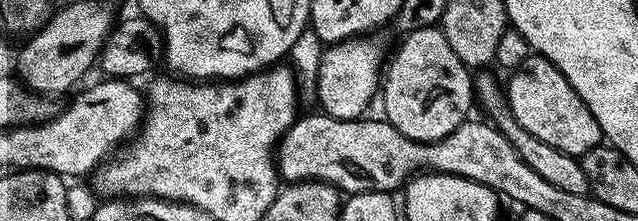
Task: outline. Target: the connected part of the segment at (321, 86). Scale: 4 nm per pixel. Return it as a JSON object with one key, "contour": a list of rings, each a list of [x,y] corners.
{"contour":[[[360,36],[355,39],[347,39],[343,42],[338,43],[332,43],[331,45],[328,45],[322,54],[321,58],[321,65],[318,69],[318,80],[316,82],[316,101],[320,102],[321,106],[320,109],[331,116],[333,116],[334,119],[353,119],[355,121],[358,121],[359,118],[361,118],[368,110],[366,110],[375,94],[378,93],[380,84],[381,84],[381,73],[383,70],[383,65],[385,62],[385,54],[383,58],[383,44],[382,42],[375,38],[377,36]]]}

